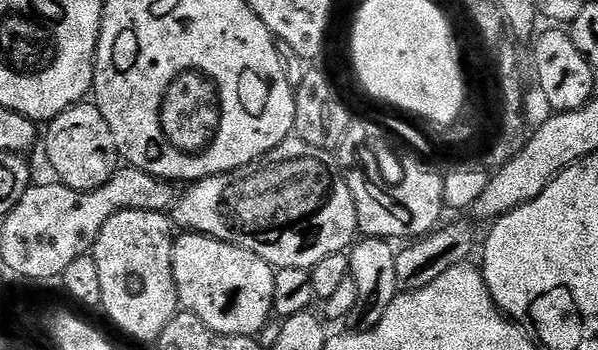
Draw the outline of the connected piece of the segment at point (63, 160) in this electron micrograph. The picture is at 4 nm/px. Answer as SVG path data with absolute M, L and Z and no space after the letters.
M84 101L75 104L74 107L69 108L65 113L61 113L57 116L57 118L50 120L48 127L51 128L49 128L48 131L45 131L45 139L47 135L47 159L51 162L52 169L55 170L54 178L58 180L58 182L64 183L66 187L72 187L78 191L92 191L101 185L105 185L110 179L112 179L113 176L115 176L116 170L121 163L121 156L119 150L117 149L117 141L113 137L113 129L109 129L109 121L105 121L105 117L101 117L99 108L95 106L94 102Z

